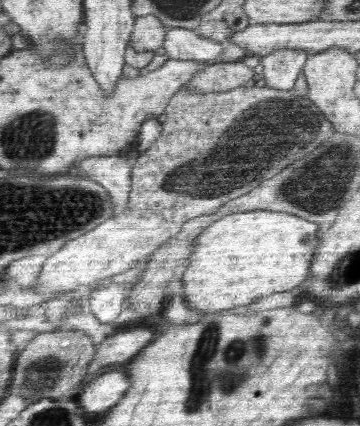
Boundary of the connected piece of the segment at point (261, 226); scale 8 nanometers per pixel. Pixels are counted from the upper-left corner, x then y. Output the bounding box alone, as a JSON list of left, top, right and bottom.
[177,210,322,312]

